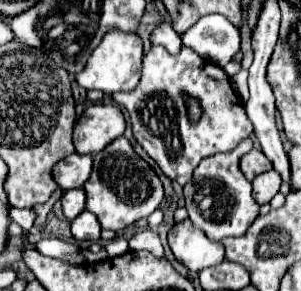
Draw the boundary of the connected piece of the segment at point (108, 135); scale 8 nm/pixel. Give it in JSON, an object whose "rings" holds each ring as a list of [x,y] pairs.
{"rings":[[[91,104],[73,126],[77,154],[101,152],[109,142],[125,132],[125,118],[115,104]]]}

